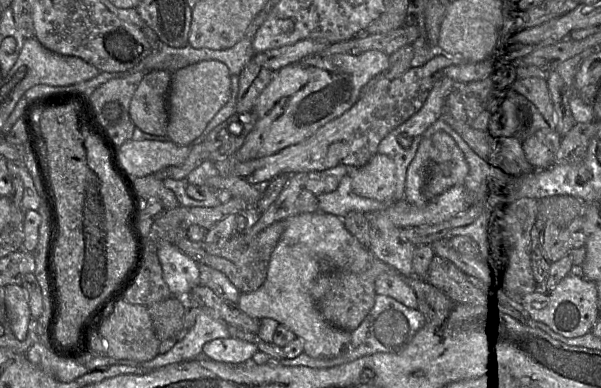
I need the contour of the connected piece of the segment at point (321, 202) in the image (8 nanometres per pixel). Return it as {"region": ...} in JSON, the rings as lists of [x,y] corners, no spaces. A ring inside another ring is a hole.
{"region":[[[346,172],[337,189],[316,195],[317,211],[343,217],[348,212],[379,213],[389,205],[354,194],[351,183],[352,178]]]}

